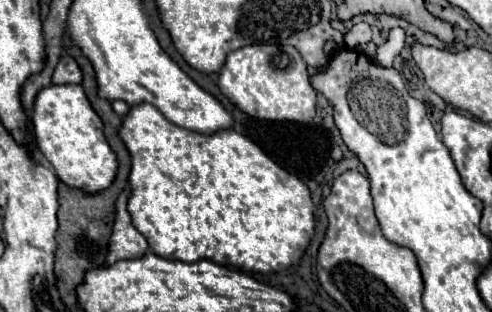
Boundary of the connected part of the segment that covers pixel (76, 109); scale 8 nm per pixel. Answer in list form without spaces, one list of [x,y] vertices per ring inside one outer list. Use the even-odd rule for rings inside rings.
[[[64,55],[58,61],[52,75],[52,83],[58,85],[42,89],[36,97],[32,111],[32,125],[38,149],[52,163],[60,181],[86,193],[98,193],[112,185],[118,171],[118,159],[104,137],[104,123],[90,107],[84,89],[80,85],[64,85],[80,81],[82,81],[82,71],[78,63],[70,55]]]

